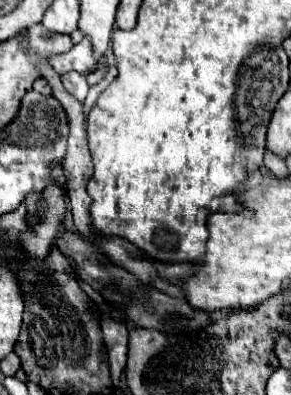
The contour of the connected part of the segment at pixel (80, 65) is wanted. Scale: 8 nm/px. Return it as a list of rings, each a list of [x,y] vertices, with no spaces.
[[[82,39],[80,43],[76,43],[68,53],[62,55],[54,55],[50,59],[50,65],[54,67],[54,71],[58,75],[66,75],[70,71],[78,71],[82,75],[88,75],[94,67],[96,67],[96,59],[94,59],[94,51],[90,45],[90,39]]]

